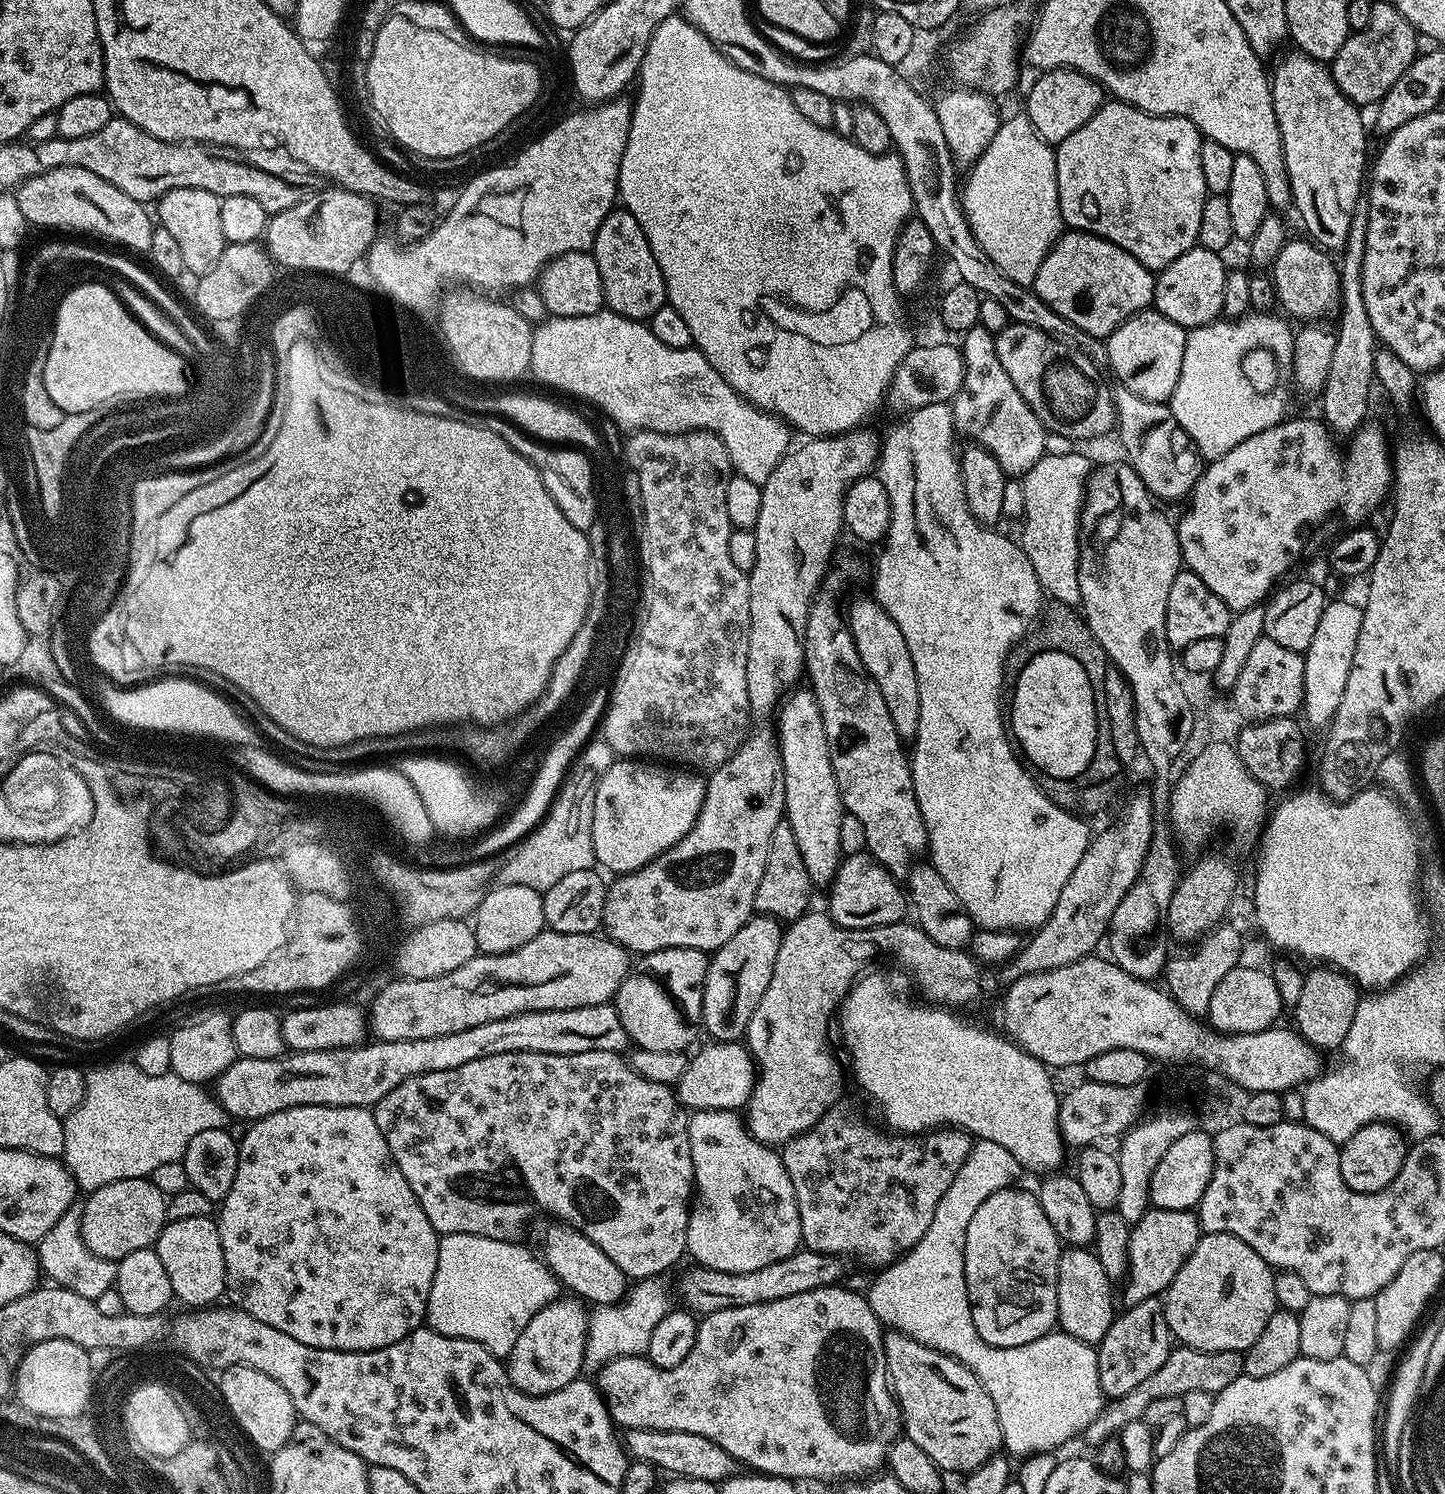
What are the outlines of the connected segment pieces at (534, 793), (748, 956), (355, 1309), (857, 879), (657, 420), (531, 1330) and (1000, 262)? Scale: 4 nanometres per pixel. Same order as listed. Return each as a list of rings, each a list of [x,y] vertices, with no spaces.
[[[595,687],[591,691],[589,698],[580,714],[575,718],[570,728],[549,748],[541,757],[540,766],[535,772],[530,783],[527,785],[528,790],[520,806],[517,806],[509,813],[509,816],[501,823],[482,837],[480,842],[486,853],[496,854],[506,848],[511,849],[520,841],[523,841],[546,817],[549,808],[555,800],[556,793],[559,792],[560,785],[564,783],[564,776],[571,768],[573,761],[578,753],[588,744],[589,740],[595,735],[595,728],[601,725],[604,713],[607,711],[610,692],[607,687]]]
[[[756,914],[740,927],[730,942],[711,953],[704,979],[702,1028],[712,1035],[709,1037],[713,1041],[736,1042],[747,1033],[750,1018],[758,1010],[766,986],[770,986],[781,935],[781,929],[771,919]]]
[[[294,1106],[249,1123],[247,1128],[248,1133],[238,1140],[238,1174],[234,1174],[234,1186],[230,1186],[230,1194],[226,1194],[218,1208],[220,1241],[226,1262],[224,1286],[227,1299],[232,1299],[229,1301],[240,1311],[258,1318],[258,1322],[266,1322],[266,1326],[274,1326],[274,1330],[282,1330],[282,1334],[290,1334],[290,1338],[298,1338],[298,1342],[322,1350],[378,1350],[397,1344],[421,1327],[428,1314],[430,1286],[434,1286],[434,1274],[438,1270],[441,1233],[437,1232],[430,1218],[426,1218],[426,1210],[422,1210],[414,1190],[410,1190],[410,1182],[402,1178],[402,1170],[398,1170],[394,1162],[390,1146],[386,1146],[386,1138],[382,1138],[382,1130],[378,1130],[375,1115],[367,1108],[350,1106]]]
[[[844,856],[827,889],[826,911],[833,922],[843,928],[881,928],[887,924],[899,924],[905,919],[906,896],[892,884],[895,884],[893,877],[871,856]]]
[[[601,310],[589,316],[552,316],[548,318],[545,324],[539,325],[537,323],[532,334],[532,366],[530,372],[531,375],[536,375],[542,383],[549,384],[550,387],[557,388],[560,392],[569,392],[572,396],[581,396],[582,399],[597,404],[618,427],[625,428],[625,433],[628,434],[634,432],[661,432],[662,434],[714,432],[716,437],[726,446],[726,454],[732,459],[735,475],[750,478],[750,482],[761,486],[766,482],[766,478],[770,478],[770,474],[774,474],[774,466],[778,466],[778,462],[782,462],[782,458],[788,455],[794,444],[794,441],[792,441],[793,429],[784,417],[776,415],[775,412],[766,412],[758,405],[751,404],[745,396],[739,396],[734,390],[734,386],[730,386],[730,382],[726,382],[726,378],[722,378],[722,374],[718,374],[718,370],[714,370],[714,366],[710,366],[708,359],[697,348],[694,346],[691,348],[666,346],[658,338],[654,338],[654,334],[648,329],[647,323],[620,316],[617,312]]]
[[[557,1298],[551,1304],[547,1304],[530,1322],[526,1322],[526,1330],[518,1334],[518,1342],[514,1342],[514,1350],[506,1357],[506,1367],[510,1382],[518,1390],[522,1390],[527,1396],[545,1396],[554,1390],[562,1390],[570,1382],[574,1382],[581,1375],[580,1368],[585,1367],[584,1351],[588,1345],[588,1322],[590,1312],[579,1299]]]
[[[1027,115],[1007,117],[990,146],[967,172],[962,207],[978,246],[1006,278],[1025,286],[1035,285],[1038,266],[1062,235],[1053,145],[1037,134]]]

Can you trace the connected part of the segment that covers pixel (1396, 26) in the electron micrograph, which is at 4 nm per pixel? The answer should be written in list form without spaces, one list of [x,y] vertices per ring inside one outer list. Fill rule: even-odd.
[[[1395,3],[1374,5],[1368,12],[1364,29],[1353,31],[1342,50],[1338,50],[1336,57],[1330,61],[1338,90],[1342,90],[1342,94],[1346,94],[1346,98],[1353,100],[1357,106],[1375,105],[1416,61],[1422,48],[1419,42],[1415,26],[1400,13]]]

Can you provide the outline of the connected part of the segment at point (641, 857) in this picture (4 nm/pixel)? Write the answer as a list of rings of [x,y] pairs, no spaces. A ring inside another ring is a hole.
[[[636,758],[617,759],[610,770],[602,774],[594,794],[592,837],[596,864],[601,869],[609,868],[612,874],[629,874],[659,859],[695,827],[704,805],[705,789],[706,780],[703,775],[693,774],[688,770],[673,770],[656,762],[641,762]]]

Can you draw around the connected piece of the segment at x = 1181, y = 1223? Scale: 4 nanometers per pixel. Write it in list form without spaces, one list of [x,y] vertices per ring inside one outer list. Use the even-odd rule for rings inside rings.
[[[1155,1208],[1148,1211],[1138,1223],[1131,1225],[1128,1233],[1128,1263],[1122,1280],[1123,1303],[1131,1306],[1167,1292],[1170,1282],[1174,1282],[1186,1258],[1190,1258],[1201,1235],[1200,1221],[1197,1213],[1192,1210],[1183,1212]]]

